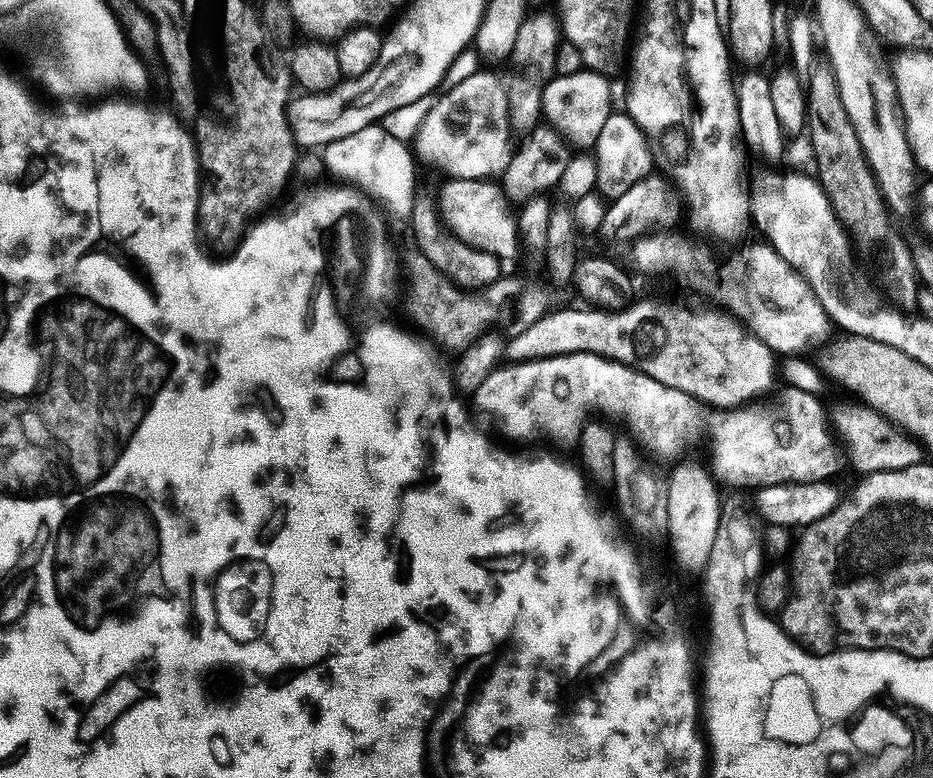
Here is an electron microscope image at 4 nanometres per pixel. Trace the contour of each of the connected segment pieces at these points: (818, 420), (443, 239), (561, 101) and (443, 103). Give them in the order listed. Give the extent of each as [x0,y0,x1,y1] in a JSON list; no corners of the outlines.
[[474,354,842,490],[410,199,502,290],[541,69,612,150],[413,70,512,180]]

